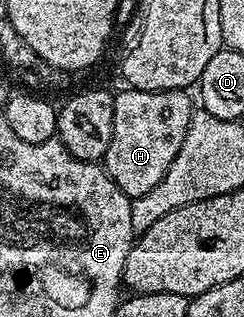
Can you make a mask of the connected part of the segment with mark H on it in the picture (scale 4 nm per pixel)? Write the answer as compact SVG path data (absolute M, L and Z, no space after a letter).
M124 89L113 94L113 131L111 144L107 144L103 165L114 184L132 200L151 192L151 188L155 188L155 184L163 180L167 168L171 168L171 160L175 160L183 144L185 129L189 127L195 113L195 102L194 99L192 102L188 98L185 90Z

